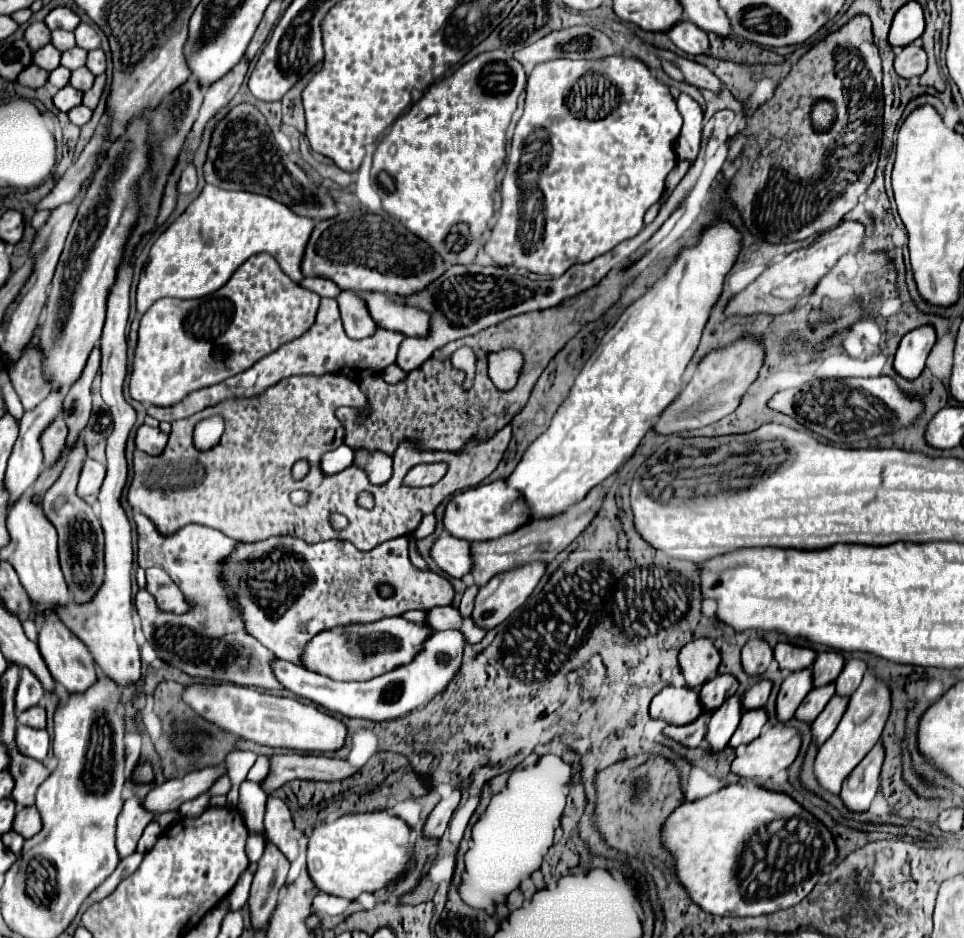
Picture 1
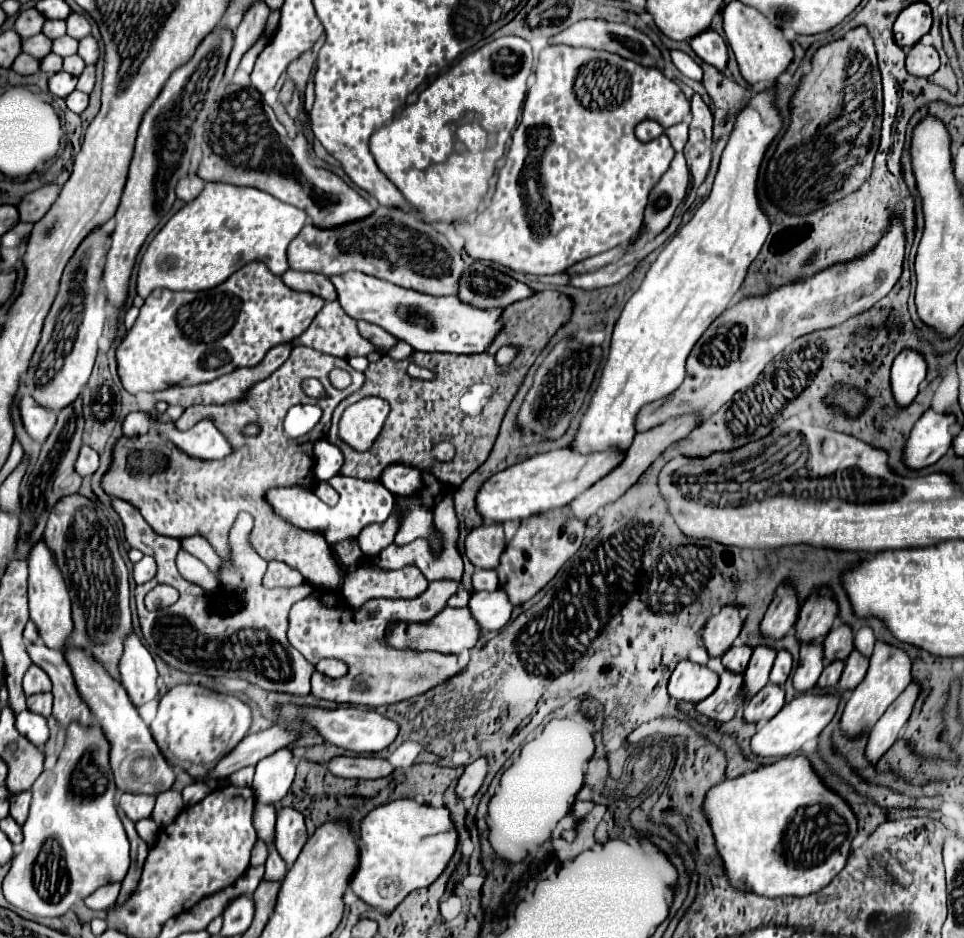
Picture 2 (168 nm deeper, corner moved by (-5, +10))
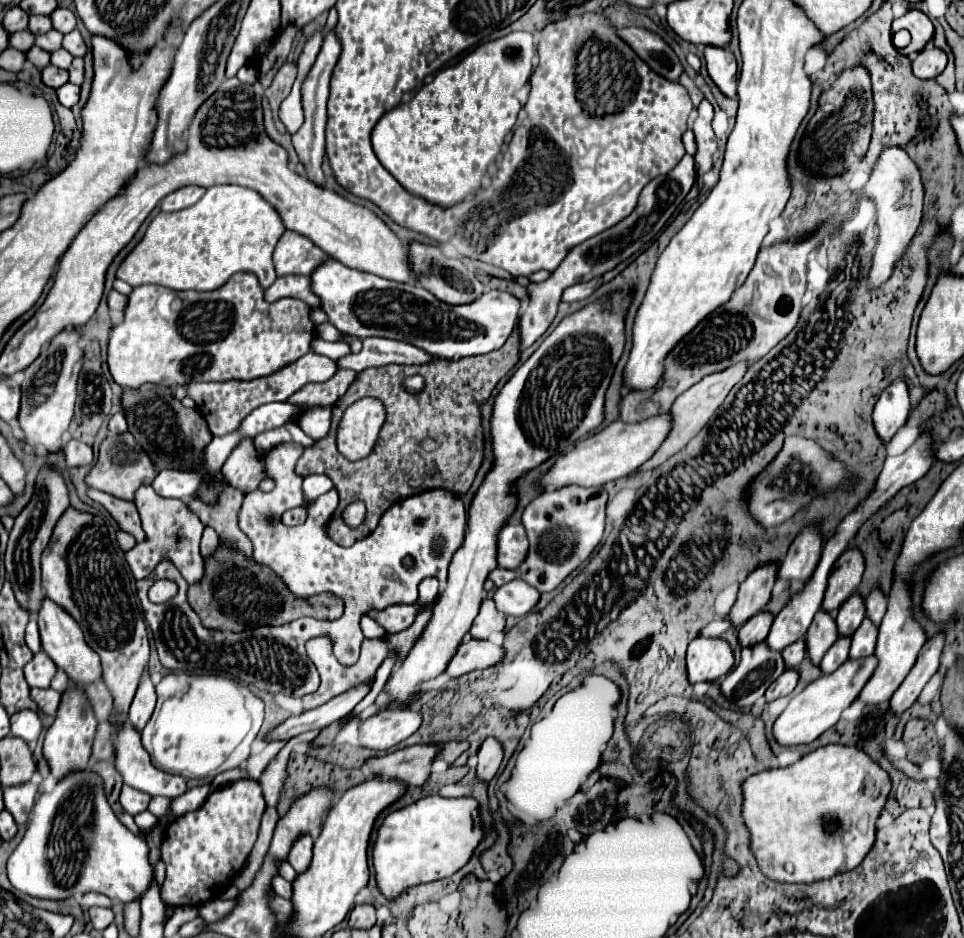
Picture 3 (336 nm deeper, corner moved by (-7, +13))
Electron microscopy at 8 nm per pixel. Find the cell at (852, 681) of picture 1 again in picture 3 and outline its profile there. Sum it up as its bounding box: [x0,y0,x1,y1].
[866,584,888,626]

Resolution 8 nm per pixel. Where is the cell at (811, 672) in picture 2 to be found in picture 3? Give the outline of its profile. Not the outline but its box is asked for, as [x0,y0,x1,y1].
[806,610,838,664]

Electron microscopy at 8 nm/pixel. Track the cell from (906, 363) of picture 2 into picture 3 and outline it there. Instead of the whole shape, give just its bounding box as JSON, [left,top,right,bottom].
[872,382,910,444]

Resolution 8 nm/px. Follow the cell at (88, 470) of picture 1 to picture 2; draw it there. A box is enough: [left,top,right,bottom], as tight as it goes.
[76,445,100,477]

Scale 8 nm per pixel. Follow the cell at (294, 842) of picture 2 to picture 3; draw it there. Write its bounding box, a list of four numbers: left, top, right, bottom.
[288,836,314,872]

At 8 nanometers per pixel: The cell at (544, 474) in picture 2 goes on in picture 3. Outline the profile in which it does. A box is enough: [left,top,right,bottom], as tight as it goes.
[542,412,672,490]

